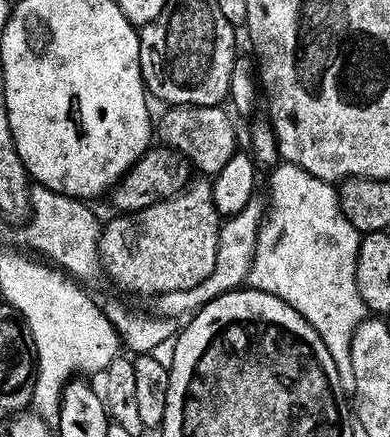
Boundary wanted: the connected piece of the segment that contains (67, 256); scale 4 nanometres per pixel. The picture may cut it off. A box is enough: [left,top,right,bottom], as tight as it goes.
[20,185,102,282]

